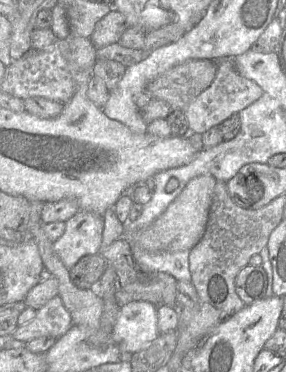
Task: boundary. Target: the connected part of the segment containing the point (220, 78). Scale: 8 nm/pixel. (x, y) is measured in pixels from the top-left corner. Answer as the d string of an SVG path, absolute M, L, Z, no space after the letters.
M234 58L221 59L217 61L217 73L210 86L184 109L189 129L194 133L202 134L214 126L219 126L233 114L239 113L256 102L263 93L264 91L257 83L237 72Z

